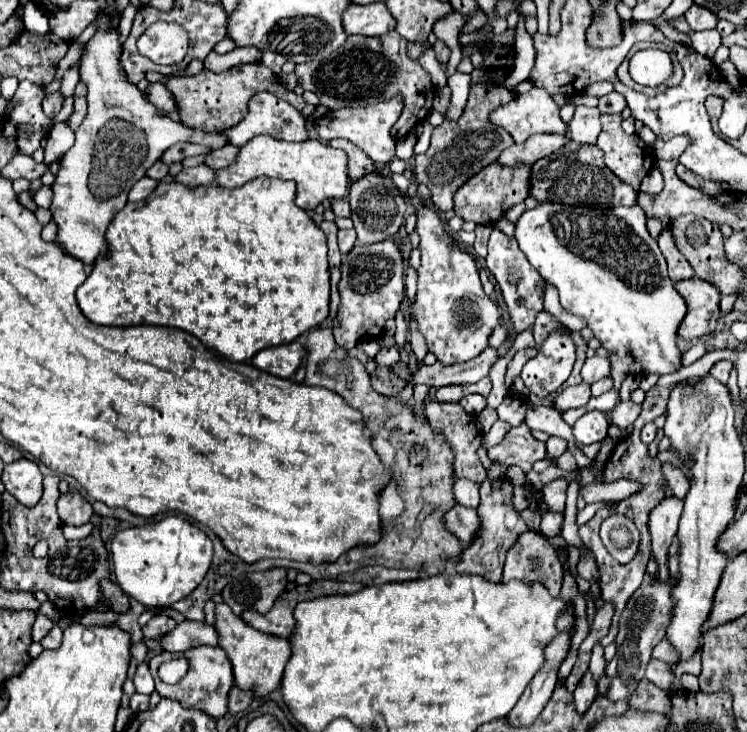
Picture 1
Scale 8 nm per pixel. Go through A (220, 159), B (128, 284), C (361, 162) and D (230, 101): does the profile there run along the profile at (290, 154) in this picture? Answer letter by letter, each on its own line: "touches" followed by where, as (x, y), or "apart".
A: touches (233, 162)
B: touches (272, 178)
C: touches (347, 157)
D: apart

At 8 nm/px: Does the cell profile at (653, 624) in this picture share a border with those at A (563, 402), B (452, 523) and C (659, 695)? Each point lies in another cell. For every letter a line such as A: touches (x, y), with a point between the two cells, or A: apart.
A: apart
B: apart
C: touches (635, 689)

